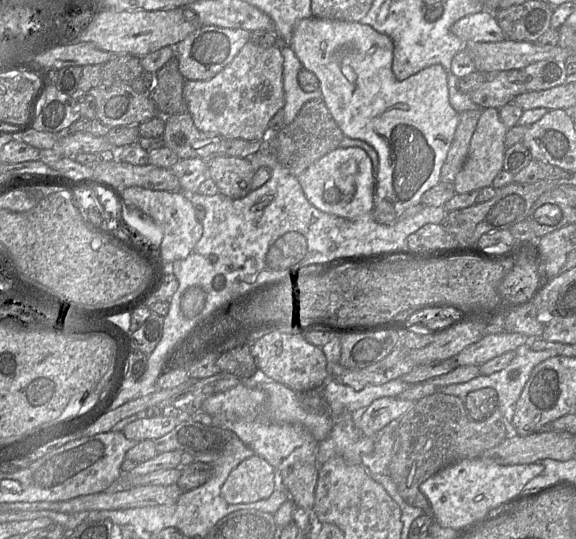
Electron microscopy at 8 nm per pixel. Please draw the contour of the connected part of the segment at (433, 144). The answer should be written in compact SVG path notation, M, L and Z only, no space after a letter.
M309 17L294 26L290 47L302 67L316 75L322 100L344 136L370 144L378 153L374 208L401 215L421 203L421 197L439 183L441 168L459 123L459 113L449 101L447 74L441 65L423 68L407 79L396 79L392 71L393 40L370 25L356 21Z

